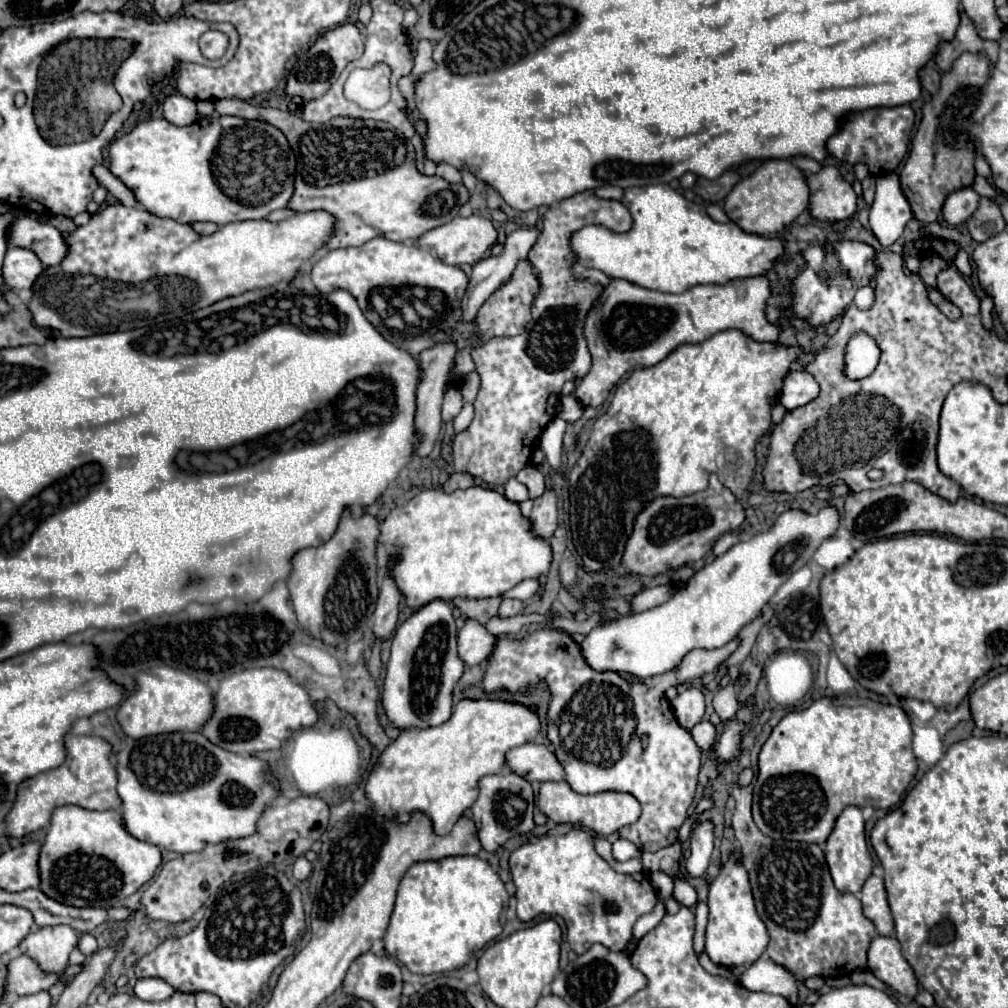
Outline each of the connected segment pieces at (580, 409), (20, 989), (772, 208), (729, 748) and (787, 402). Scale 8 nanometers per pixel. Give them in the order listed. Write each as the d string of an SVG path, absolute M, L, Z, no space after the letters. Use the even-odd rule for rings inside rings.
M564 396L558 404L558 416L566 422L576 422L584 414L584 406L574 396Z
M18 956L16 960L8 962L8 982L6 982L6 992L8 994L36 994L42 990L50 990L54 984L60 982L60 978L72 978L82 970L82 966L68 966L62 974L52 974L44 972L38 968L38 964L30 956Z
M766 160L758 170L738 182L724 200L724 212L744 230L752 234L774 234L792 224L800 212L808 208L808 182L800 168L790 160Z
M732 718L728 722L724 722L724 730L718 734L716 744L712 746L714 758L716 762L732 762L740 756L740 744L742 744L742 730L744 730L744 722Z
M800 370L800 372L790 372L784 378L778 400L786 410L794 410L798 406L812 402L816 396L818 396L818 382L808 372Z

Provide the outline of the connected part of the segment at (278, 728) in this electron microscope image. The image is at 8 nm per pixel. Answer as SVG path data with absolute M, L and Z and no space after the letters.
M250 668L220 680L218 690L214 692L214 712L204 724L202 734L228 752L254 754L280 748L294 730L308 728L316 720L318 714L308 692L300 684L292 682L284 670Z

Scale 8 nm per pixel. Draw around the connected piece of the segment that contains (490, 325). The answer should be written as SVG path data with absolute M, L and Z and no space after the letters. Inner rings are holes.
M520 260L516 264L512 276L482 304L477 312L474 322L476 322L478 332L470 338L470 346L466 346L464 350L458 352L458 356L452 364L452 372L456 378L462 378L475 370L475 364L470 358L472 348L482 346L494 337L516 336L516 334L524 332L524 324L528 324L528 320L530 320L530 310L532 310L538 290L540 290L540 282L538 282L538 276L536 276L530 260ZM462 366L466 366L468 372L460 372Z

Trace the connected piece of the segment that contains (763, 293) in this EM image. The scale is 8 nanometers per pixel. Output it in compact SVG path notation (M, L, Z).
M764 276L754 278L740 278L732 280L728 284L698 284L688 288L682 294L666 294L658 290L648 290L642 286L636 286L626 280L610 278L610 284L604 288L604 292L598 296L596 304L592 306L592 312L588 312L584 322L584 336L588 342L588 350L592 356L592 368L590 372L578 382L574 396L584 404L598 408L604 404L608 394L616 388L620 378L630 372L636 366L654 366L662 362L668 354L672 354L680 344L700 344L722 330L740 330L748 338L756 342L776 342L780 336L778 326L770 324L766 320L766 300L770 296L770 284Z

